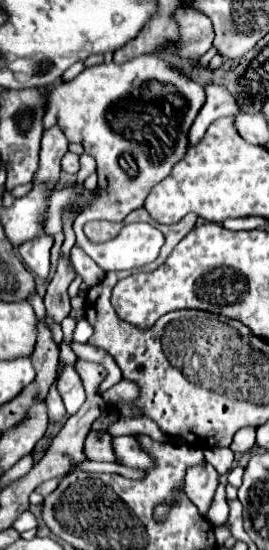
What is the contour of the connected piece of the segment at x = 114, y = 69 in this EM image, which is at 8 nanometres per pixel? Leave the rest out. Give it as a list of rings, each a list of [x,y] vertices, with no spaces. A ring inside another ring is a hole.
[[[137,56],[137,60],[125,64],[111,62],[85,68],[73,80],[55,84],[47,100],[43,130],[57,124],[69,142],[83,144],[85,152],[97,162],[97,200],[73,222],[77,246],[89,256],[89,242],[83,234],[85,222],[121,222],[129,212],[143,208],[145,196],[185,158],[189,128],[205,104],[205,90],[173,70],[161,56]],[[123,156],[131,156],[137,168],[121,168]]]

